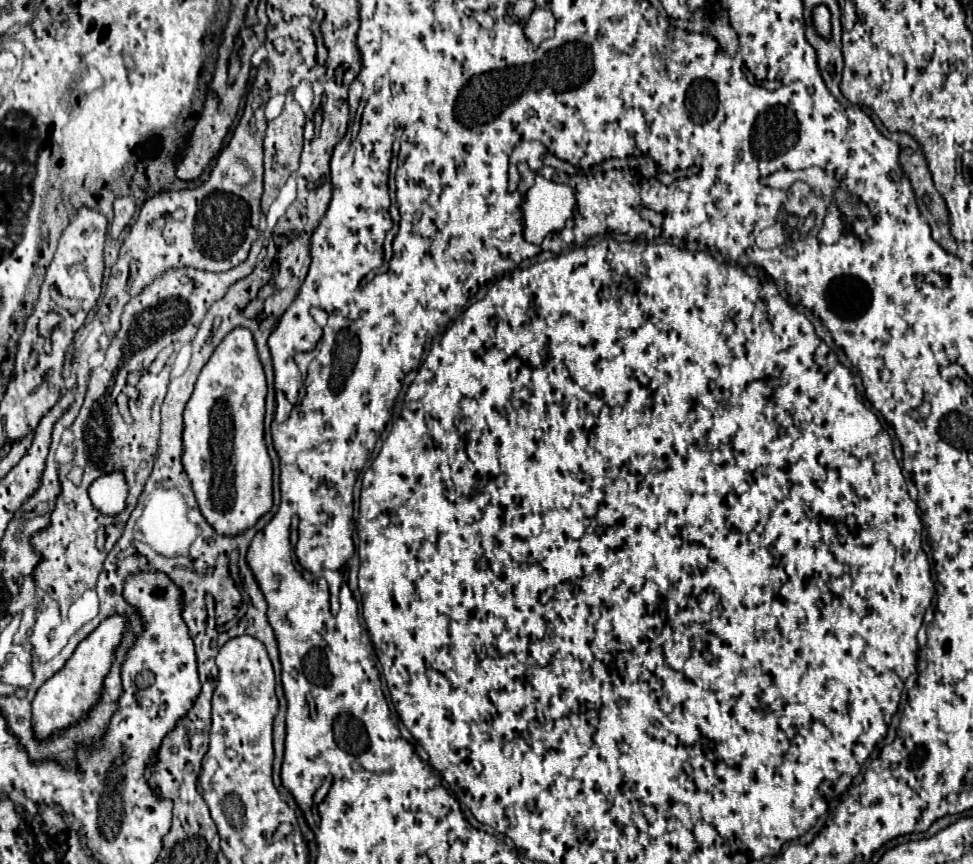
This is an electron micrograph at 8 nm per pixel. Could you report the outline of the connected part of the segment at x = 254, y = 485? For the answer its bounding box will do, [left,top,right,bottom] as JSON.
[182,328,272,536]

